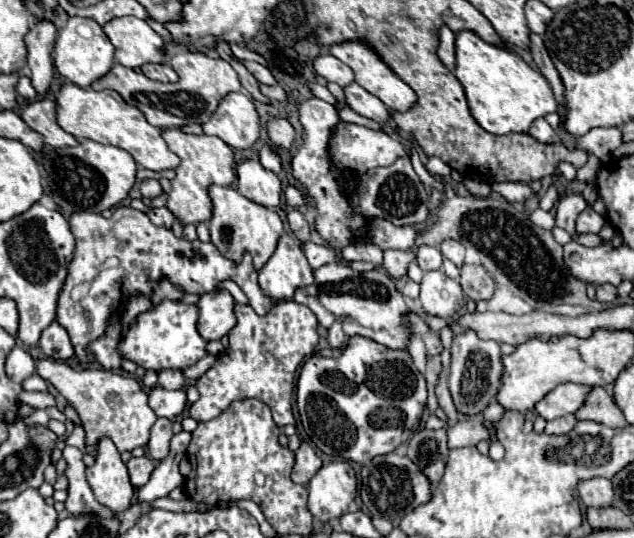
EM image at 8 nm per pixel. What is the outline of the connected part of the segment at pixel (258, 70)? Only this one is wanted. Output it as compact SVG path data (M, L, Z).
M241 61L248 71L256 78L258 82L265 85L278 84L270 70L259 63L251 61Z

